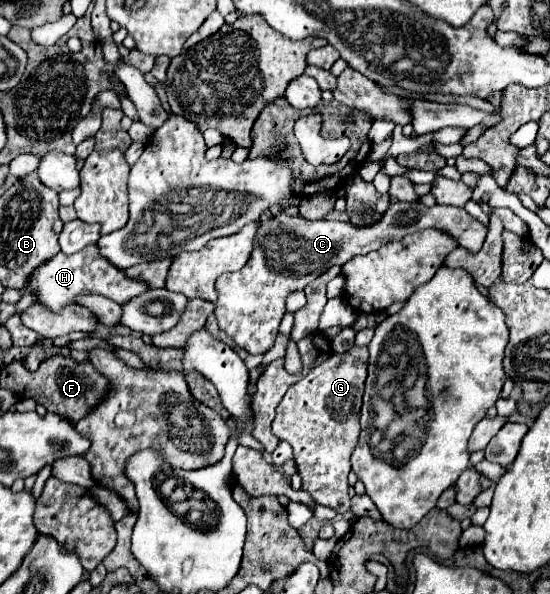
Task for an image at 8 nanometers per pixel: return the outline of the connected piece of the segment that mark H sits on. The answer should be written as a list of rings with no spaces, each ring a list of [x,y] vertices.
[[[95,245],[85,247],[79,253],[73,255],[65,255],[59,253],[57,257],[53,257],[51,261],[47,261],[45,265],[41,265],[33,275],[31,281],[27,283],[27,287],[33,287],[37,291],[39,303],[47,305],[53,311],[63,309],[65,305],[75,303],[75,297],[81,291],[91,291],[91,293],[99,293],[105,295],[117,303],[125,303],[129,299],[133,299],[135,295],[141,295],[147,291],[147,285],[135,279],[127,279],[123,271],[119,271],[117,267],[113,267],[109,261],[105,261]]]

